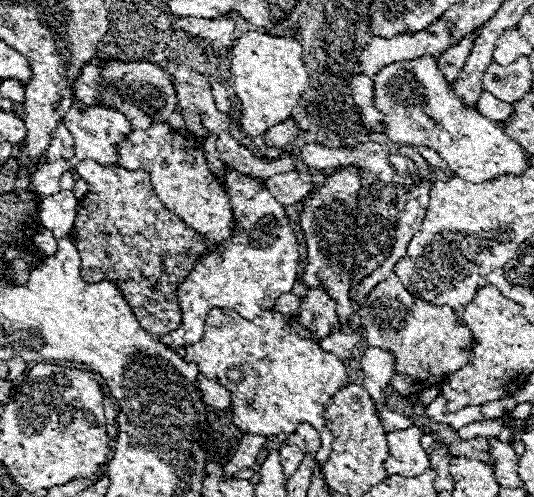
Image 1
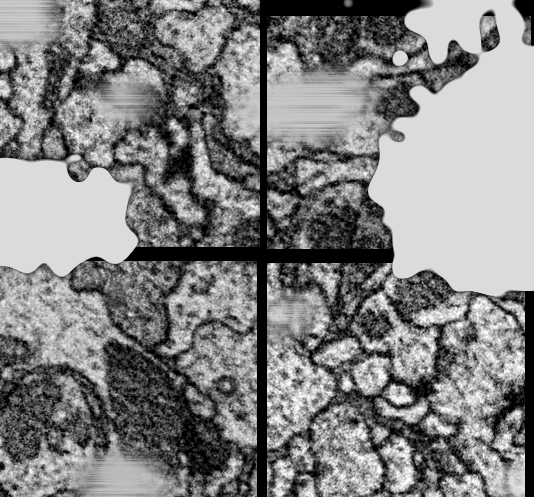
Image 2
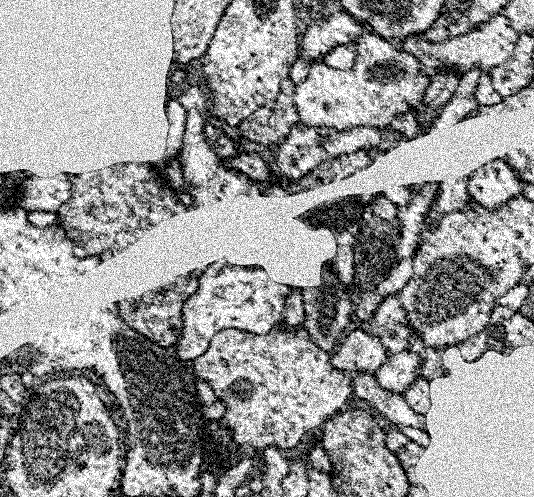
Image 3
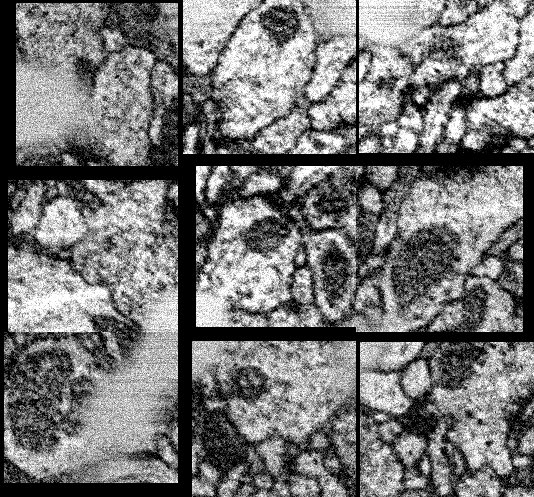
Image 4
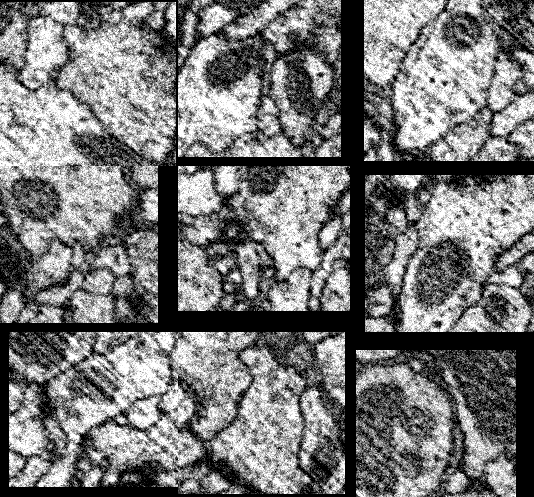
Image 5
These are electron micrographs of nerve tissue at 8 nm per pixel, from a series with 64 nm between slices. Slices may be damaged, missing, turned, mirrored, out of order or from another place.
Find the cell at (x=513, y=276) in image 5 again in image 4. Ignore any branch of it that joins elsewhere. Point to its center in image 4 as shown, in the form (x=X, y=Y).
(x=491, y=266)

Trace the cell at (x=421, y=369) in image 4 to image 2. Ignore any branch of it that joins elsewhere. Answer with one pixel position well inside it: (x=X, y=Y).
(x=397, y=393)

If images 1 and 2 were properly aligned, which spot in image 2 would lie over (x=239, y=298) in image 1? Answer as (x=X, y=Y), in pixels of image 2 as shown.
(x=229, y=310)

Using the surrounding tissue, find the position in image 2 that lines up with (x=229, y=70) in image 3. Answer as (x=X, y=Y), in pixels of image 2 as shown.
(x=232, y=94)

